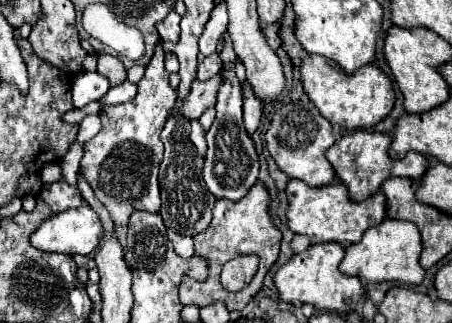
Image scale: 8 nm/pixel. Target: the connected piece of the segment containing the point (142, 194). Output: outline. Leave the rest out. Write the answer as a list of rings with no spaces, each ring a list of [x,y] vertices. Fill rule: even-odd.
[[[156,43],[154,57],[146,67],[144,77],[138,83],[138,93],[124,105],[104,107],[100,111],[102,129],[84,145],[82,171],[96,197],[106,205],[114,225],[128,225],[134,211],[156,213],[160,209],[158,167],[162,161],[160,131],[174,107],[176,91],[168,85],[168,73],[164,69],[162,43]]]

